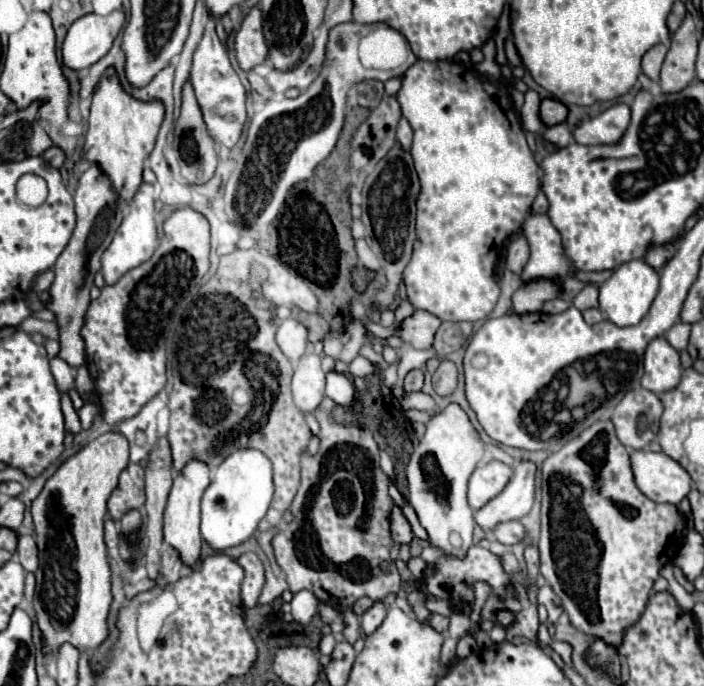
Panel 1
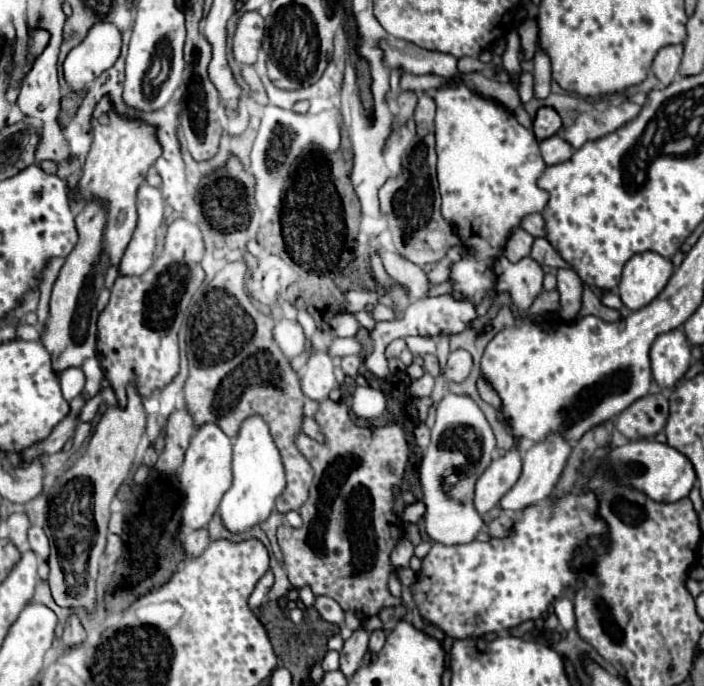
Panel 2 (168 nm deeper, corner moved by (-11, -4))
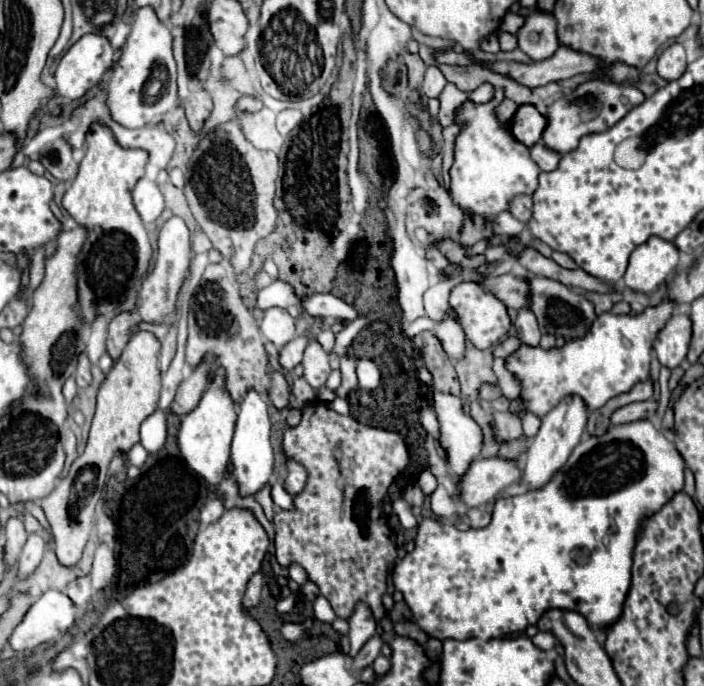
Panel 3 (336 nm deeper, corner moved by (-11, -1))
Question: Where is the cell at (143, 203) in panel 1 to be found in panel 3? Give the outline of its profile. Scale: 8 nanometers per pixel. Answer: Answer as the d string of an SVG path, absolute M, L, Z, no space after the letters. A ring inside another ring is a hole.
M139 179L133 189L133 203L143 221L157 221L163 211L163 195L159 185L149 179Z

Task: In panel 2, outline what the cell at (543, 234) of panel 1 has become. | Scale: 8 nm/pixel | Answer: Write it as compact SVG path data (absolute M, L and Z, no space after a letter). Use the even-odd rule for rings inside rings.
M531 214L531 218L523 220L523 230L527 230L531 236L535 238L545 238L547 230L545 230L545 220L541 214Z

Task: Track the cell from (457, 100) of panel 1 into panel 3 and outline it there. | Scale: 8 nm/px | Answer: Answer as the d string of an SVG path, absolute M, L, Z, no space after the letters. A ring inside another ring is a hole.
M504 90L495 93L495 99L483 105L465 103L457 115L457 123L463 125L455 141L455 163L451 167L451 199L465 211L477 213L487 221L507 211L507 203L519 195L533 195L537 187L539 167L529 157L529 149L513 139L507 123L501 123L493 109L505 98Z

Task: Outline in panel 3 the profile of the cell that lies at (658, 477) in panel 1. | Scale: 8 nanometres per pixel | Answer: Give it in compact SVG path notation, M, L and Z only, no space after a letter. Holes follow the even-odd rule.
M651 421L609 425L601 437L585 435L567 463L541 489L497 499L487 527L459 531L447 521L421 519L415 549L393 567L393 585L403 593L415 623L441 641L473 637L489 641L521 633L549 609L585 613L591 629L605 631L621 617L631 587L633 559L599 555L599 551L633 551L641 523L683 489L683 471L685 463L679 451Z

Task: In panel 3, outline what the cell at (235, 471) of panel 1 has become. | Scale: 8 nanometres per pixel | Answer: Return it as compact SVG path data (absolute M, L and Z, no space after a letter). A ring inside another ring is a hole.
M247 389L243 401L239 403L235 435L233 435L233 445L231 445L231 463L233 463L233 473L237 477L241 495L253 495L255 491L259 491L273 473L269 407L267 407L265 397L261 397L255 389Z

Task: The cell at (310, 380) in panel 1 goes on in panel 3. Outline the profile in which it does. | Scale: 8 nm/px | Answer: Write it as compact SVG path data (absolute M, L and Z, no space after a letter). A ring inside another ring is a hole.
M311 339L307 343L307 349L303 353L303 377L307 379L307 383L313 387L313 389L319 389L325 385L329 373L331 373L331 367L329 367L329 355L323 351L321 343L317 339Z

